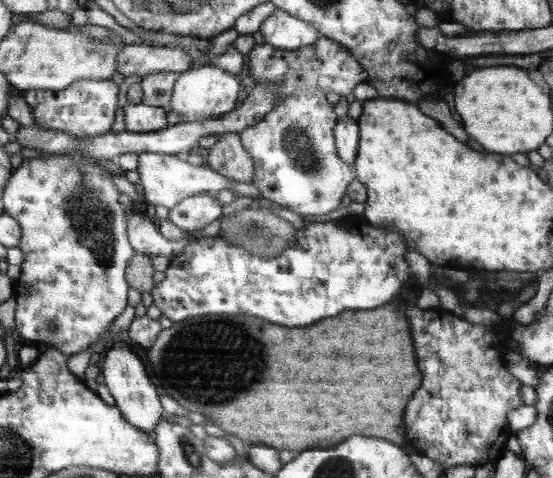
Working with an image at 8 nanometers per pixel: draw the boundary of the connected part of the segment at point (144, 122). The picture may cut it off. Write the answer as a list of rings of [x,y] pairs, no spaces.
[[[126,103],[124,113],[125,130],[128,132],[150,133],[168,127],[166,112],[162,110],[162,107],[154,107],[145,103]]]

